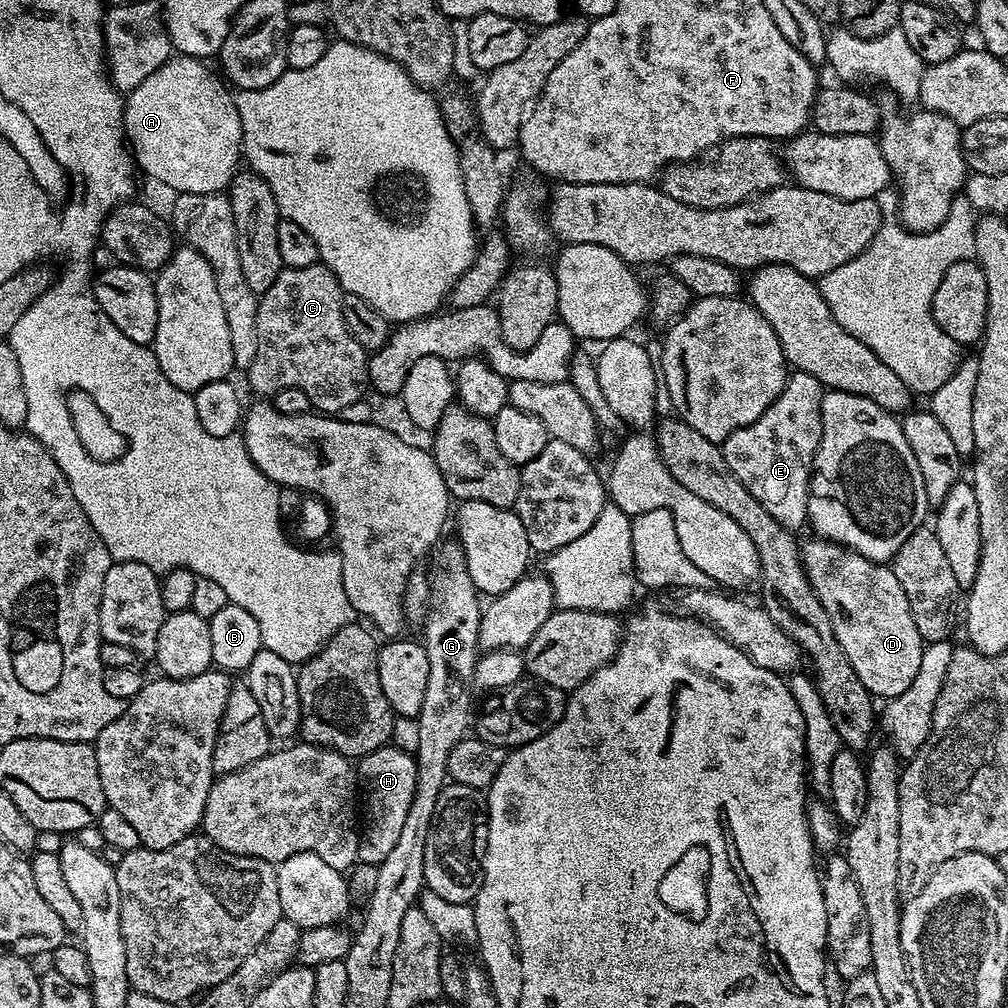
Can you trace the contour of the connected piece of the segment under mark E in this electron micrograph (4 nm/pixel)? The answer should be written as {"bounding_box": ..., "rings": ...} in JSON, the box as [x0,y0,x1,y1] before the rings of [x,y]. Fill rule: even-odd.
{"bounding_box":[722,371,825,530],"rings":[[[793,371],[775,402],[753,424],[734,430],[722,445],[726,466],[730,466],[738,482],[742,482],[782,526],[793,530],[805,527],[808,519],[808,489],[822,438],[825,391],[818,378]]]}

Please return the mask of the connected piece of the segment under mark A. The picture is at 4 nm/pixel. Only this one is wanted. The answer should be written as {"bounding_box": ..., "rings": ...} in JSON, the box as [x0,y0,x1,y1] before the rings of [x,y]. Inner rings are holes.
{"bounding_box":[125,56,242,194],"rings":[[[191,56],[171,57],[125,99],[125,137],[137,167],[176,194],[225,191],[242,160],[241,116],[235,97],[208,66]]]}

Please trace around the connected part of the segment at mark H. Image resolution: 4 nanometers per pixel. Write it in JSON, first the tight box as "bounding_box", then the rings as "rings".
{"bounding_box":[357,746,416,866],"rings":[[[385,746],[370,754],[359,757],[358,784],[362,796],[368,799],[368,821],[363,821],[360,832],[360,849],[357,861],[364,866],[377,866],[386,854],[397,845],[406,814],[410,811],[412,795],[415,792],[416,757],[411,752],[395,746]]]}

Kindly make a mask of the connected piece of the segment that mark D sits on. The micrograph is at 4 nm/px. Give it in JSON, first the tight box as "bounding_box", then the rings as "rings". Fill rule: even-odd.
{"bounding_box":[800,539,925,698],"rings":[[[805,539],[801,543],[800,561],[804,563],[804,573],[808,575],[814,594],[818,594],[826,614],[830,614],[834,634],[850,666],[854,666],[858,682],[866,686],[866,690],[873,698],[880,696],[899,698],[917,677],[925,647],[924,639],[918,634],[918,626],[914,626],[914,614],[910,614],[910,602],[906,602],[906,590],[902,590],[898,578],[894,578],[892,569],[887,563],[866,558],[852,548],[835,544],[832,540],[811,539],[808,541]]]}

